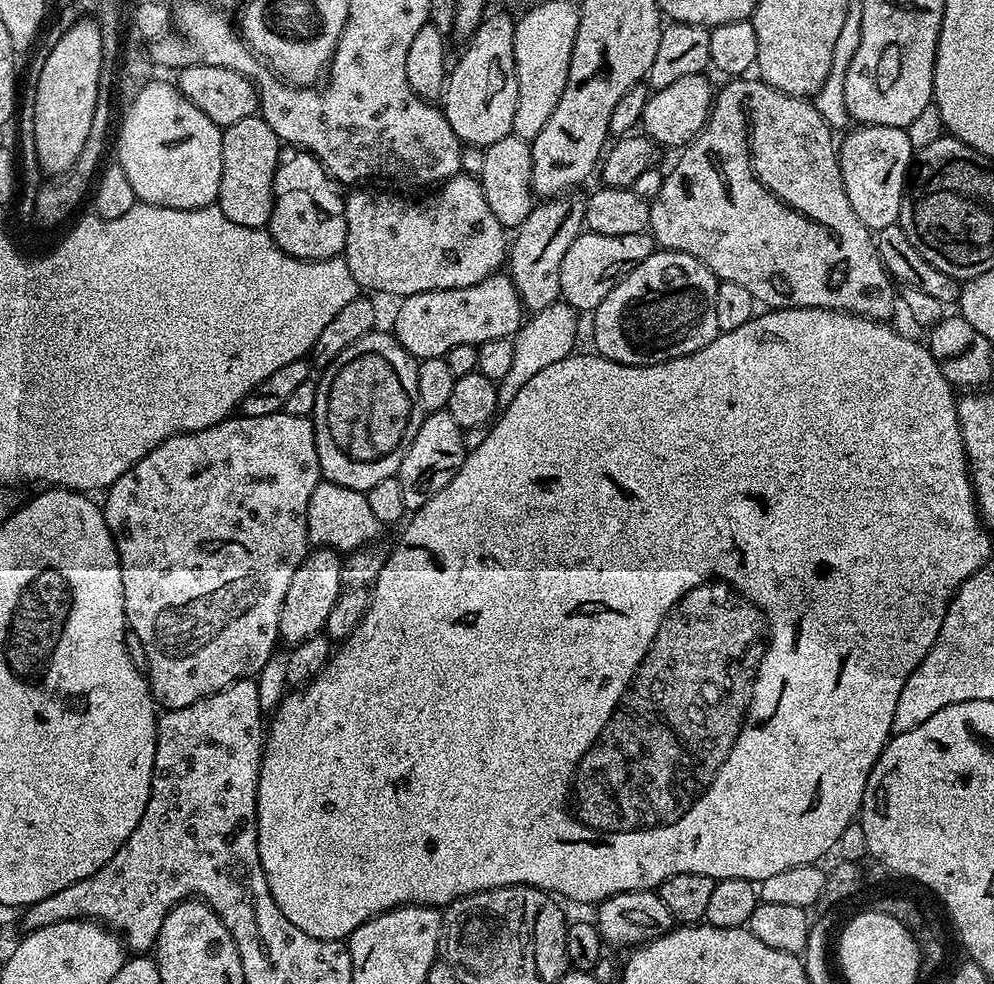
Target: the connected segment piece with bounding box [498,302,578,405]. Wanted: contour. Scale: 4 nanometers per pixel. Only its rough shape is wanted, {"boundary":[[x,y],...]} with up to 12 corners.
{"boundary":[[563,302],[527,317],[501,405],[553,362],[573,355],[576,309]]}

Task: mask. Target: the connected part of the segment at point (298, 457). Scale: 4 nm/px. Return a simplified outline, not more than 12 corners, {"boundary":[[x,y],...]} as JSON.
{"boundary":[[316,427],[166,438],[102,507],[157,705],[259,676]]}

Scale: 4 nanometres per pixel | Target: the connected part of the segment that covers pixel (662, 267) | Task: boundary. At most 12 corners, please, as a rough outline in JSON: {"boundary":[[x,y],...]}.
{"boundary":[[652,252],[591,313],[595,351],[657,364],[721,333],[716,275]]}

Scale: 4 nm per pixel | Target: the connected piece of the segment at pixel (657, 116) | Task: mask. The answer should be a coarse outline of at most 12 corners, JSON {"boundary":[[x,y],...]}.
{"boundary":[[698,72],[653,91],[639,123],[664,150],[691,145],[712,114]]}

